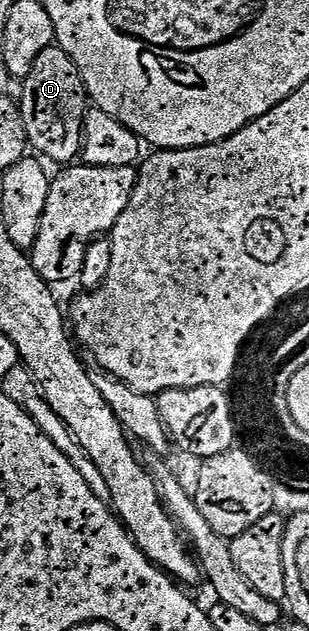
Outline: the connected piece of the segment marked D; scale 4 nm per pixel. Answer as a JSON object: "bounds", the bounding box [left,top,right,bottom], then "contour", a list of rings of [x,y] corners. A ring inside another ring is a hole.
{"bounds":[18,45,90,164],"contour":[[[59,45],[46,47],[34,60],[34,68],[22,80],[18,105],[29,147],[49,163],[72,164],[81,157],[84,141],[84,116],[90,109],[90,99],[80,79],[80,69]]]}

